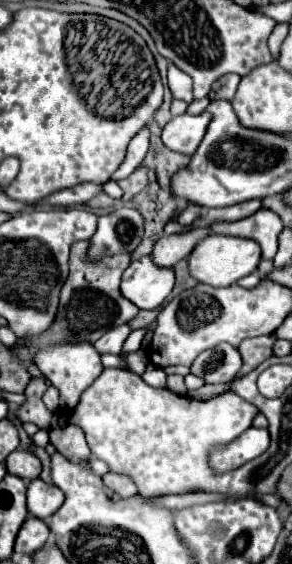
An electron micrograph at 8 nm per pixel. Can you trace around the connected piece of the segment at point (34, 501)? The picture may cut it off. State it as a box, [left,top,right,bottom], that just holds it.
[27,478,63,520]

